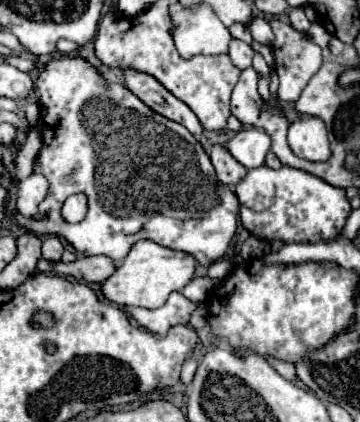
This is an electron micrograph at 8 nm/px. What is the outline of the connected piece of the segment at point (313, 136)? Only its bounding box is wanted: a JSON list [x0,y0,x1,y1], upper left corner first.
[288,118,330,162]

